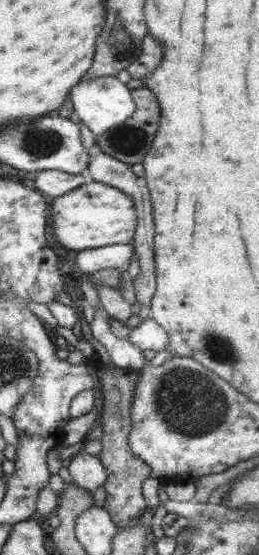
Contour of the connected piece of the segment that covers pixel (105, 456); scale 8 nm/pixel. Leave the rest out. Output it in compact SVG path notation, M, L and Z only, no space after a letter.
M107 368L102 372L100 390L97 392L99 407L97 423L102 426L102 438L100 439L102 450L98 459L106 471L106 480L103 485L106 497L102 507L109 512L116 525L128 523L144 513L146 503L142 501L142 495L140 495L140 483L144 477L151 476L150 467L132 453L128 443L129 433L133 427L134 391L138 378L140 378L140 370Z

